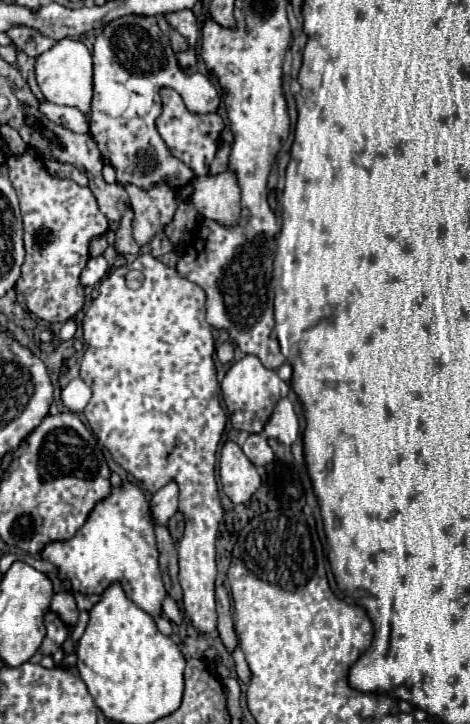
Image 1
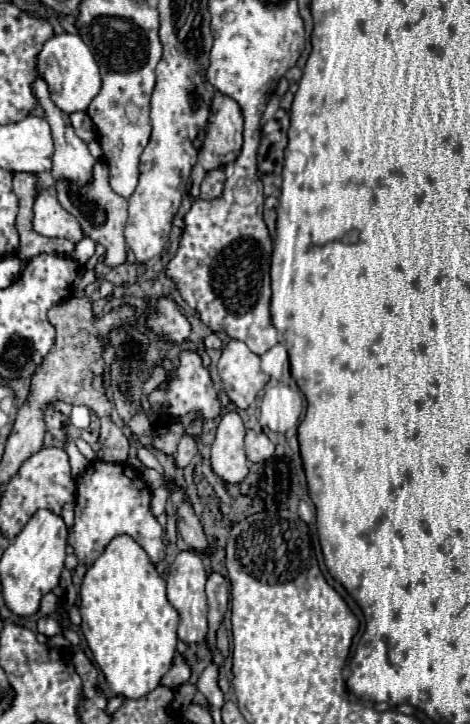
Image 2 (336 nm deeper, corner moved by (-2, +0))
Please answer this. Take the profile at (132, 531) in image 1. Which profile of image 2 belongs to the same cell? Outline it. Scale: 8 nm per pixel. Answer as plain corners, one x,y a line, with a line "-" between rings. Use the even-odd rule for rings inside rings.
105,460
89,462
85,472
77,476
75,526
69,532
69,544
75,548
75,556
79,564
91,566
117,534
133,536
145,548
151,560
159,562
165,556
163,528
151,514
149,496
151,490
147,488
147,494
143,492
139,476
127,462
123,464
105,462

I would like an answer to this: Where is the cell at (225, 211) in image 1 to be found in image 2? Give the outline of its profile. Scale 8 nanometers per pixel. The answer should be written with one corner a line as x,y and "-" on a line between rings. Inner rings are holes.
215,92
213,96
213,110
211,110
211,118
209,118
209,124
207,124
207,130
205,130
205,142
201,146
201,152
199,152
199,160
195,164
195,168
191,170
191,182
189,182
189,194
191,196
199,196
199,184
201,180
205,178
205,174
213,168
219,168
221,164
229,164
237,158
237,154
241,152
241,146
243,146
243,116
241,116
241,108
239,104
221,94
221,92

